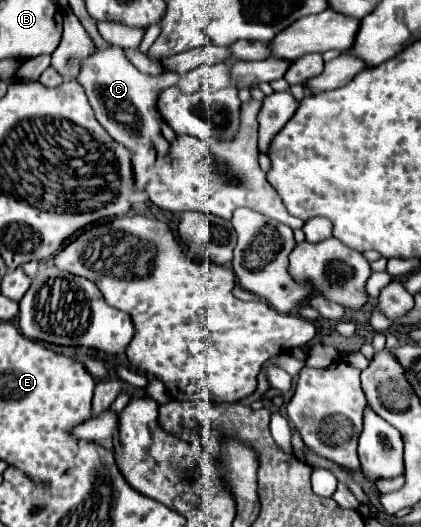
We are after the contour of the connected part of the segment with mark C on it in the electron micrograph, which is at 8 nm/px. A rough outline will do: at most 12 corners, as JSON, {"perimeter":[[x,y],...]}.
{"perimeter":[[98,47],[76,81],[102,127],[132,153],[152,147],[152,107],[182,75],[144,75]]}

